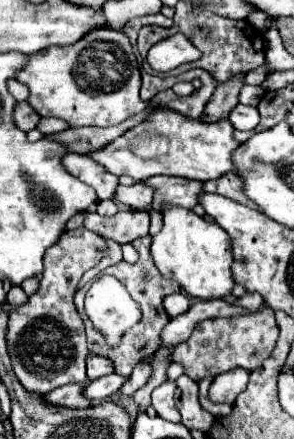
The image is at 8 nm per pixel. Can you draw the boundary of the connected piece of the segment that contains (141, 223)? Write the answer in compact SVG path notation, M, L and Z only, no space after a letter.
M119 211L113 217L101 217L97 213L87 213L85 223L89 231L109 237L121 245L149 235L149 213L143 211Z

